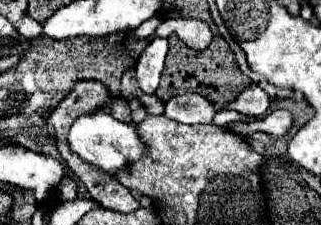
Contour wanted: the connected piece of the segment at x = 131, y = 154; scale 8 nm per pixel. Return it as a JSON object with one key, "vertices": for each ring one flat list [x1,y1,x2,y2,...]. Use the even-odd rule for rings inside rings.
{"vertices":[[102,111,102,113,92,113,90,117,78,117,78,121,74,121,74,125,68,129,66,133,66,143,70,147,70,151,74,151,80,159,100,167,102,171,114,175,120,169,126,169,126,165,134,163,146,149,140,145,142,141,136,135,136,129,132,129,132,125,116,121,110,113]]}

